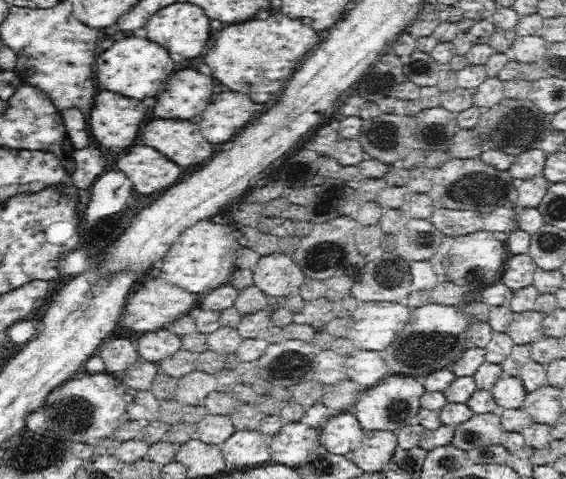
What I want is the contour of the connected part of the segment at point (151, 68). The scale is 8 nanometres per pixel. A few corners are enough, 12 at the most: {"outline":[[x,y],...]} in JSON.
{"outline":[[124,37],[96,59],[100,85],[154,97],[176,63],[162,45]]}

